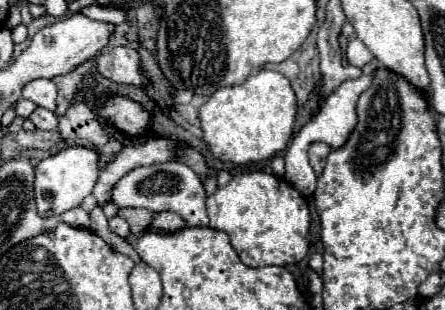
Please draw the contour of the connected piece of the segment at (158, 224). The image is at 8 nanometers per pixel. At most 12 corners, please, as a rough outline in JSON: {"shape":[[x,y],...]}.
{"shape":[[160,212],[154,230],[176,232],[186,220],[176,212]]}

